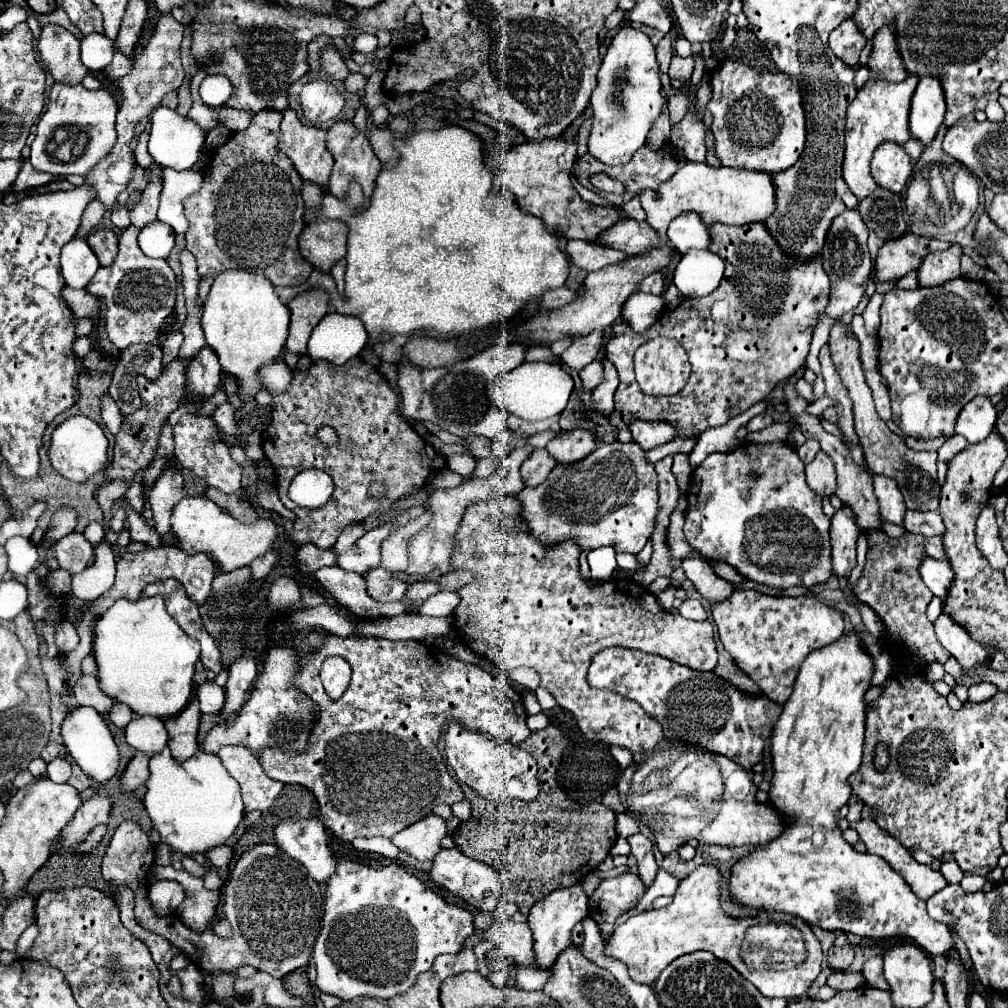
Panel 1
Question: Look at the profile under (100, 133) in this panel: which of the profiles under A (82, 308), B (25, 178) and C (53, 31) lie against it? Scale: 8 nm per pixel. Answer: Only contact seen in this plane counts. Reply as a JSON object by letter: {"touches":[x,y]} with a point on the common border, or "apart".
{"A":"apart","B":{"touches":[40,170]},"C":{"touches":[67,84]}}

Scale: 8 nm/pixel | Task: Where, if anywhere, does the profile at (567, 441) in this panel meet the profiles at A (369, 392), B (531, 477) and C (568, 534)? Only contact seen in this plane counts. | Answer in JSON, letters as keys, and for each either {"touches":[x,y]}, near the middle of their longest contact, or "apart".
{"A":"apart","B":{"touches":[551,455]},"C":{"touches":[580,458]}}

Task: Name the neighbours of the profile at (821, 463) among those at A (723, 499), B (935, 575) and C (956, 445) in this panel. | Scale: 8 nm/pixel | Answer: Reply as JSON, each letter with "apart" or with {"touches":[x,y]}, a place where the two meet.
{"A":{"touches":[807,483]},"B":"apart","C":"apart"}

